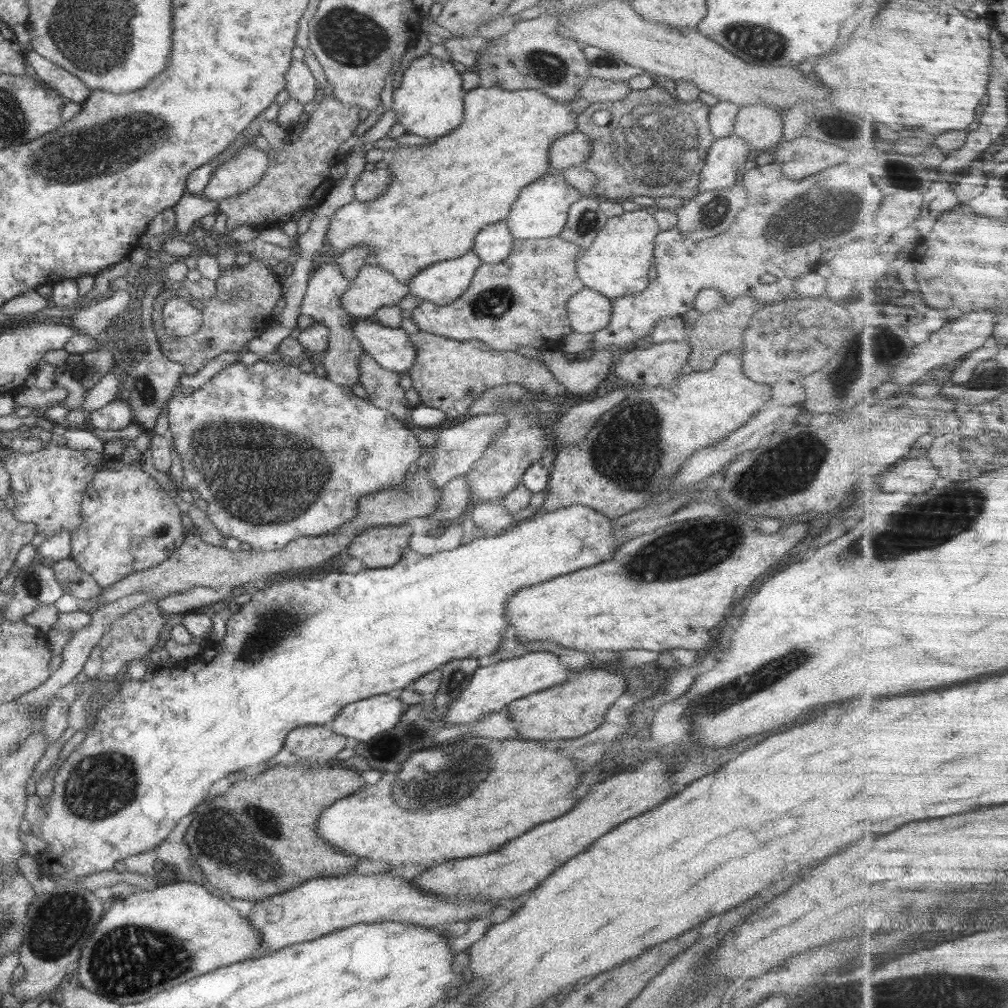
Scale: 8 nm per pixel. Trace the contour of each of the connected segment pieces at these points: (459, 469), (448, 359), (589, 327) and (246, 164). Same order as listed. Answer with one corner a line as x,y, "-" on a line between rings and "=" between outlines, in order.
502,413
480,414
480,416
473,416
469,420
456,424
455,426
444,428
438,432
438,441
436,445
425,449
435,456
434,461
427,464
424,468
427,470
429,479
433,484
441,489
447,482
450,482
455,477
466,475
474,464
480,460
484,451
493,442
493,436
504,430
507,427
508,418
502,416
=
426,331
410,334
408,338
417,352
415,363
408,371
414,390
420,394
420,404
437,408
446,415
446,419
468,413
472,402
487,388
500,384
521,384
529,396
534,397
543,394
560,396
566,390
540,359
528,358
516,351
496,351
475,339
450,340
=
582,288
566,304
566,316
571,329
580,334
590,334
606,328
611,313
611,299
592,288
=
245,143
235,156
217,166
201,195
220,202
250,190
264,176
270,157
256,145

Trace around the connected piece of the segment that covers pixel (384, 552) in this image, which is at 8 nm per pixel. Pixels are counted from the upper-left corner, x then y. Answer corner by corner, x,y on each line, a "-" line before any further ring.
408,525
372,527
360,533
346,548
351,558
358,558
364,569
393,566
409,548
413,529

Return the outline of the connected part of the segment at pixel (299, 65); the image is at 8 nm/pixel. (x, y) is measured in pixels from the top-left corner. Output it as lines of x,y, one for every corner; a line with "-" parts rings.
291,59
285,79
285,90
303,106
316,96
317,82
304,61

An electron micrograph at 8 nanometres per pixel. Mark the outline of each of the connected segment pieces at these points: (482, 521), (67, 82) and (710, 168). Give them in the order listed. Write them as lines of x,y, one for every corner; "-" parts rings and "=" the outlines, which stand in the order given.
475,501
467,516
474,521
478,529
484,530
486,537
500,536
515,524
511,514
500,502
=
34,48
25,53
25,56
39,76
40,83
47,86
53,93
57,92
66,98
66,101
78,102
80,105
89,97
92,90
84,84
83,80
67,72
66,69
60,68
59,65
52,64
51,60
40,56
=
736,135
715,139
700,173
699,192
726,189
738,182
736,172
747,161
749,149

